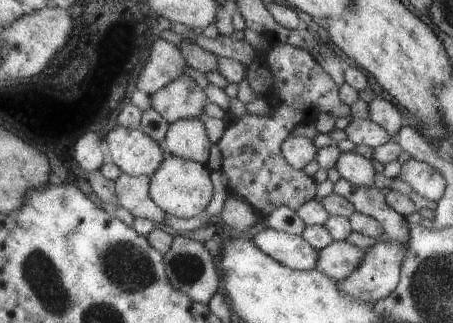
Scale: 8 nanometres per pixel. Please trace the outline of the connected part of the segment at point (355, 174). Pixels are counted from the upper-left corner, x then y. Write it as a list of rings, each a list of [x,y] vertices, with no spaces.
[[[354,150],[340,152],[333,166],[341,178],[350,182],[354,187],[373,185],[373,166],[369,159],[357,154]]]

